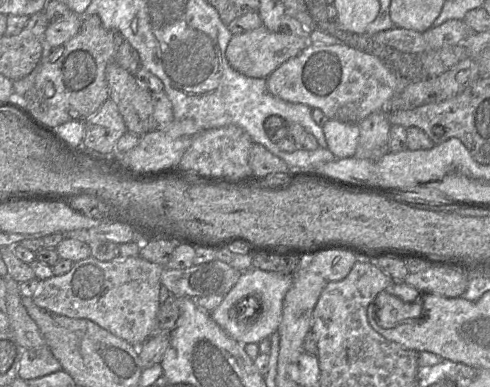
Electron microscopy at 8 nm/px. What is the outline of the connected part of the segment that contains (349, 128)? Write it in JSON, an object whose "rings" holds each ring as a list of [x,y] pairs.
{"rings":[[[338,120],[328,121],[322,126],[327,142],[327,149],[336,159],[358,155],[359,125]]]}

